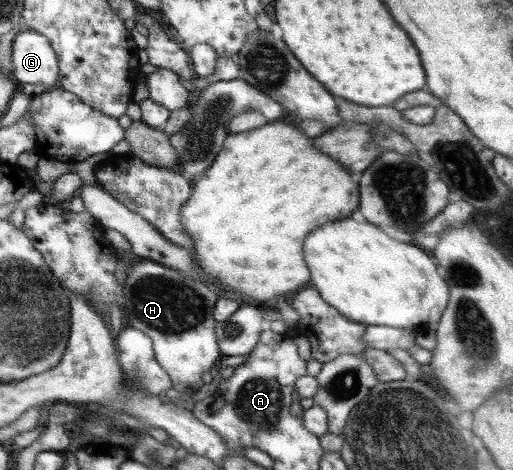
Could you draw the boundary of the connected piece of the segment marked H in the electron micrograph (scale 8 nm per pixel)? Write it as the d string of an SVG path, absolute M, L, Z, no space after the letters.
M136 258L124 271L120 310L122 321L151 339L156 361L165 369L171 388L191 395L200 389L202 373L216 368L222 355L217 346L213 307L217 300L204 281L164 267L145 258Z

